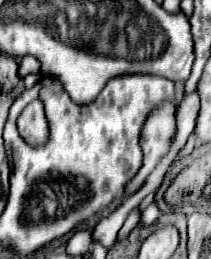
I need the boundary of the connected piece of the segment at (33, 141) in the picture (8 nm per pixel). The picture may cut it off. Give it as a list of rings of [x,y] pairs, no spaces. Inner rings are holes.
[[[34,101],[26,105],[26,109],[18,117],[18,127],[20,135],[30,143],[30,145],[42,145],[48,135],[48,125],[46,125],[46,113],[42,107],[42,101]]]

